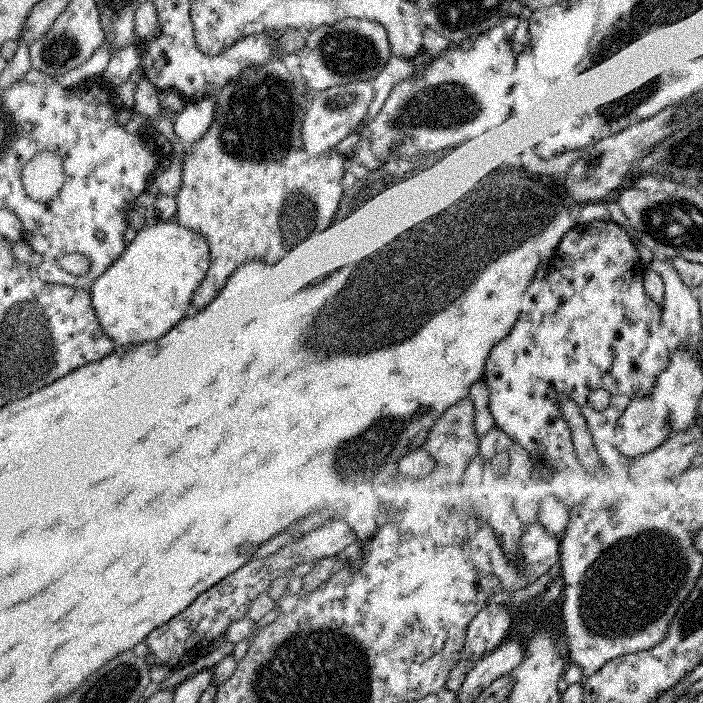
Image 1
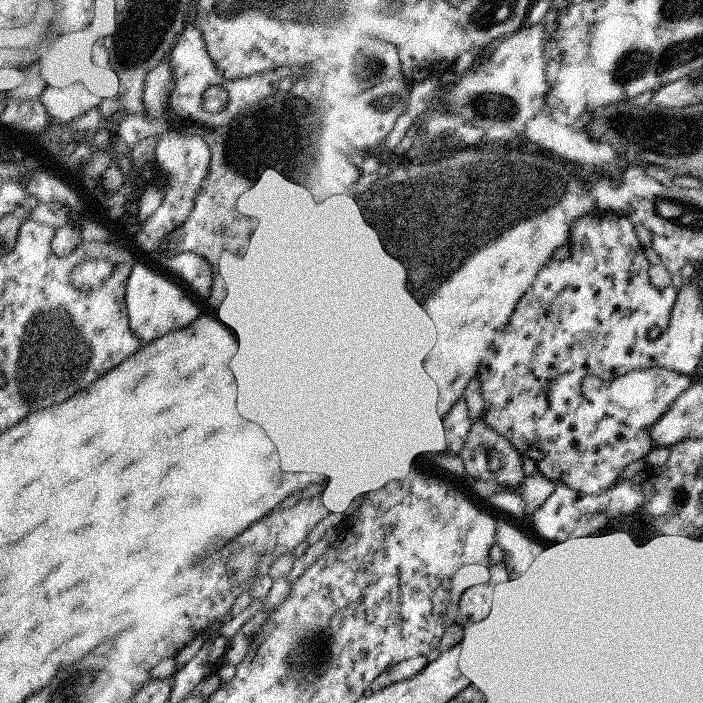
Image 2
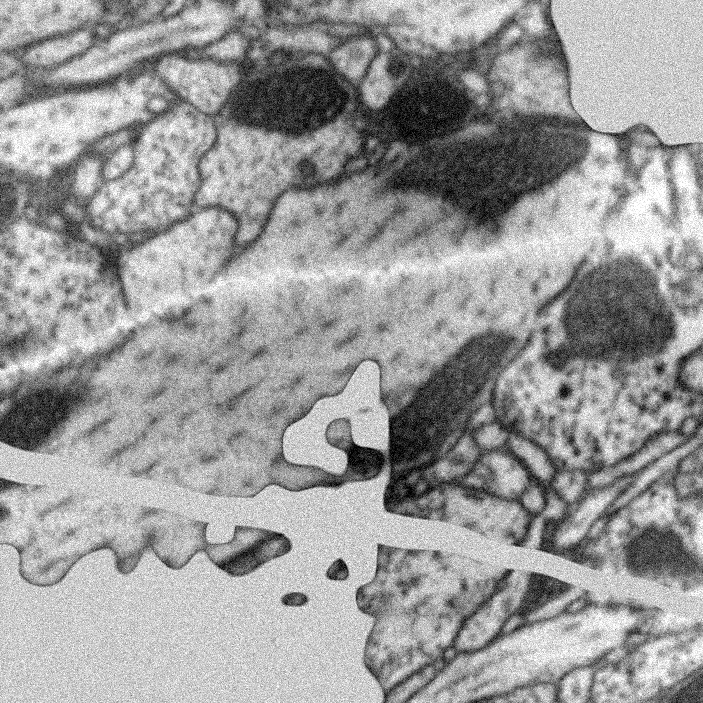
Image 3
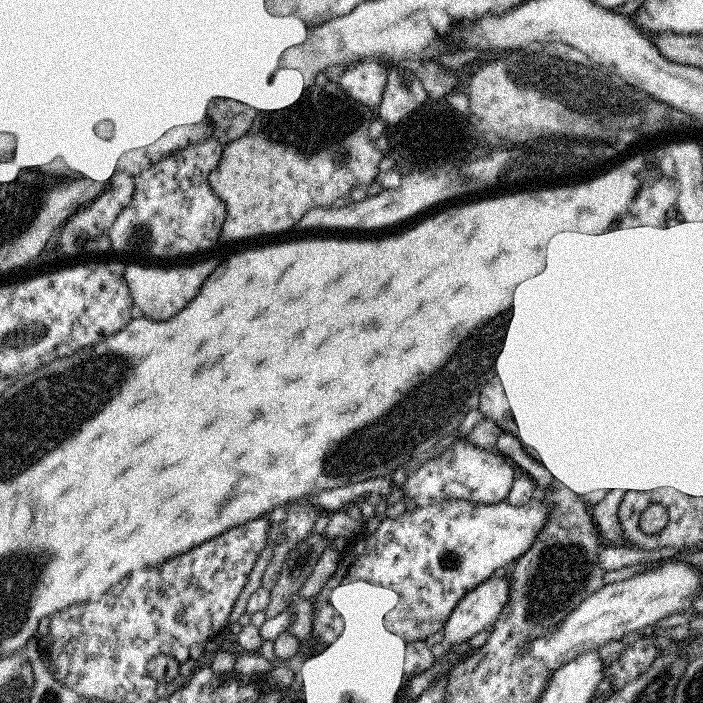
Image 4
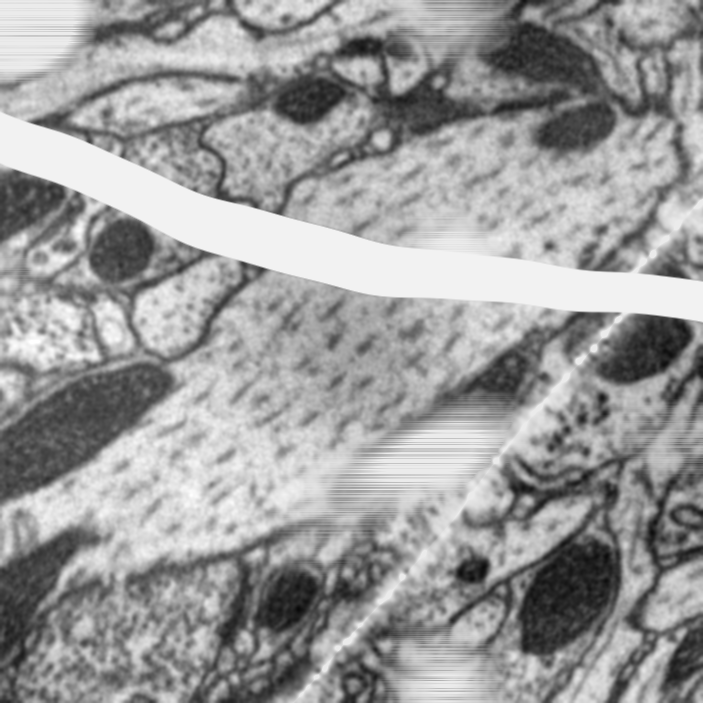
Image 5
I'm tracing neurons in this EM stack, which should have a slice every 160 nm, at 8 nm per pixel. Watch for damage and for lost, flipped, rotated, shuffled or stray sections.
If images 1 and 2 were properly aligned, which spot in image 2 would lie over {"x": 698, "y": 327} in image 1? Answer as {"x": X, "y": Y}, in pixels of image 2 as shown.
{"x": 695, "y": 313}

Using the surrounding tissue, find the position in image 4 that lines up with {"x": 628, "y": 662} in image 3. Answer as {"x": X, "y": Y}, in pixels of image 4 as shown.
{"x": 621, "y": 650}

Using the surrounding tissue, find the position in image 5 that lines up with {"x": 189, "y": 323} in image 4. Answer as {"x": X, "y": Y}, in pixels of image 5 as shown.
{"x": 183, "y": 364}

